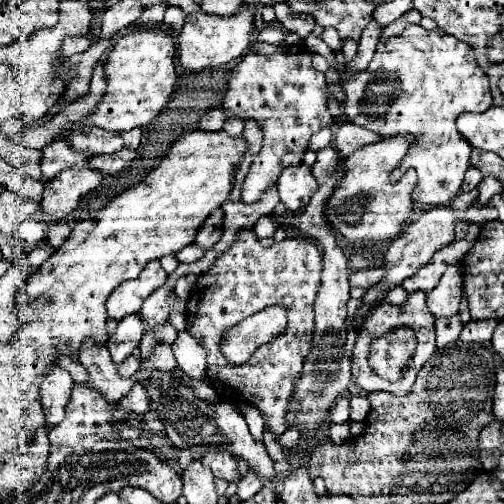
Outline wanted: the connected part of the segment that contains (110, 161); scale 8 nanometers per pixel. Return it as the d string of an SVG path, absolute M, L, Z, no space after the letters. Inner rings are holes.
M121 149L111 155L95 155L89 159L89 167L103 173L103 175L117 175L125 169L125 165L137 157L137 151Z

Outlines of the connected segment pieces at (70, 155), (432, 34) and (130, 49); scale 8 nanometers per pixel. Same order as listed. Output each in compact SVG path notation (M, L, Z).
M57 141L57 143L49 143L43 149L43 161L41 161L41 171L51 179L57 173L61 173L63 169L69 167L83 167L89 159L89 155L79 155L79 151L71 151L71 147L67 147L67 143Z
M407 25L405 31L399 37L391 37L385 43L377 45L377 53L371 59L369 67L365 71L359 71L359 75L347 75L347 69L343 65L337 67L341 75L341 85L345 91L345 117L349 123L355 123L359 127L365 127L379 137L393 137L393 135L411 135L411 151L403 157L399 167L391 173L391 181L399 181L407 169L417 171L417 183L413 189L411 199L415 203L423 205L449 205L451 199L459 193L465 171L469 169L469 153L471 145L459 135L455 129L457 115L471 111L471 113L483 113L491 107L491 91L489 91L489 79L483 73L483 69L475 63L473 49L447 35L443 29L425 31L421 25Z
M129 31L121 35L103 63L103 73L107 81L105 95L101 103L93 109L93 113L83 123L77 123L77 125L101 127L107 131L131 131L135 127L147 127L159 115L159 111L169 103L171 93L175 89L177 75L175 75L173 59L175 59L175 45L173 45L173 39L165 31Z

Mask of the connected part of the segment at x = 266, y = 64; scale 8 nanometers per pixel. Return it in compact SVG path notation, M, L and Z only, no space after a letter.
M259 41L253 43L251 51L247 51L247 55L233 67L223 109L227 119L253 119L263 129L263 147L253 159L241 187L241 199L245 203L255 203L267 187L277 183L285 167L299 165L311 135L331 125L327 109L327 81L325 75L311 65L311 53L269 45L263 55L263 43Z

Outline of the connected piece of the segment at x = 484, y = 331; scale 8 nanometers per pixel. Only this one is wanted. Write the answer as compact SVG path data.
M471 319L461 335L459 335L459 341L463 343L475 343L475 341L481 341L481 343L489 343L491 337L493 337L493 331L497 327L497 323L501 323L501 319Z

